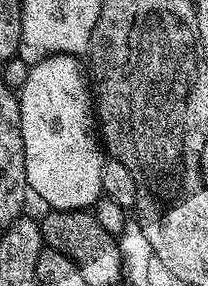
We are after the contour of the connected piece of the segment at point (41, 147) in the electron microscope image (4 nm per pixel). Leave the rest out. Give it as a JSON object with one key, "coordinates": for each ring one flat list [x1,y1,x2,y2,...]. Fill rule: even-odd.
{"coordinates":[[49,54,38,60,19,89,26,182,32,195,46,200,50,209,92,209,103,196,103,148,98,137,89,133,95,128,90,77,73,54]]}

